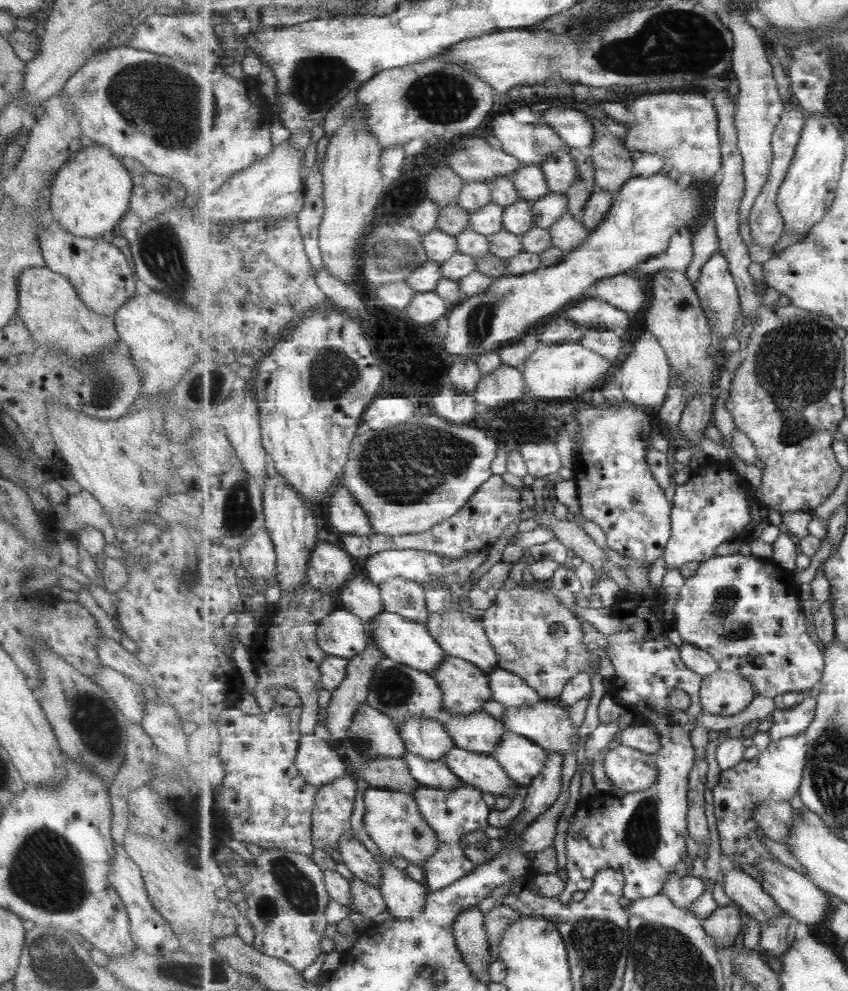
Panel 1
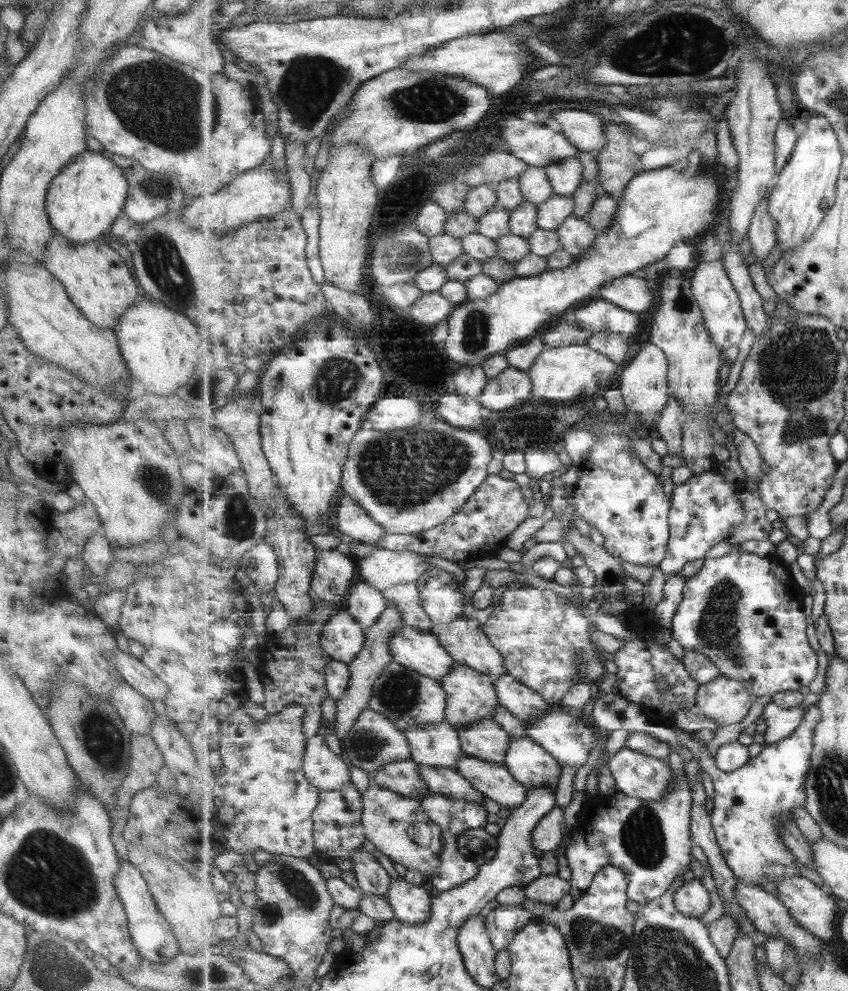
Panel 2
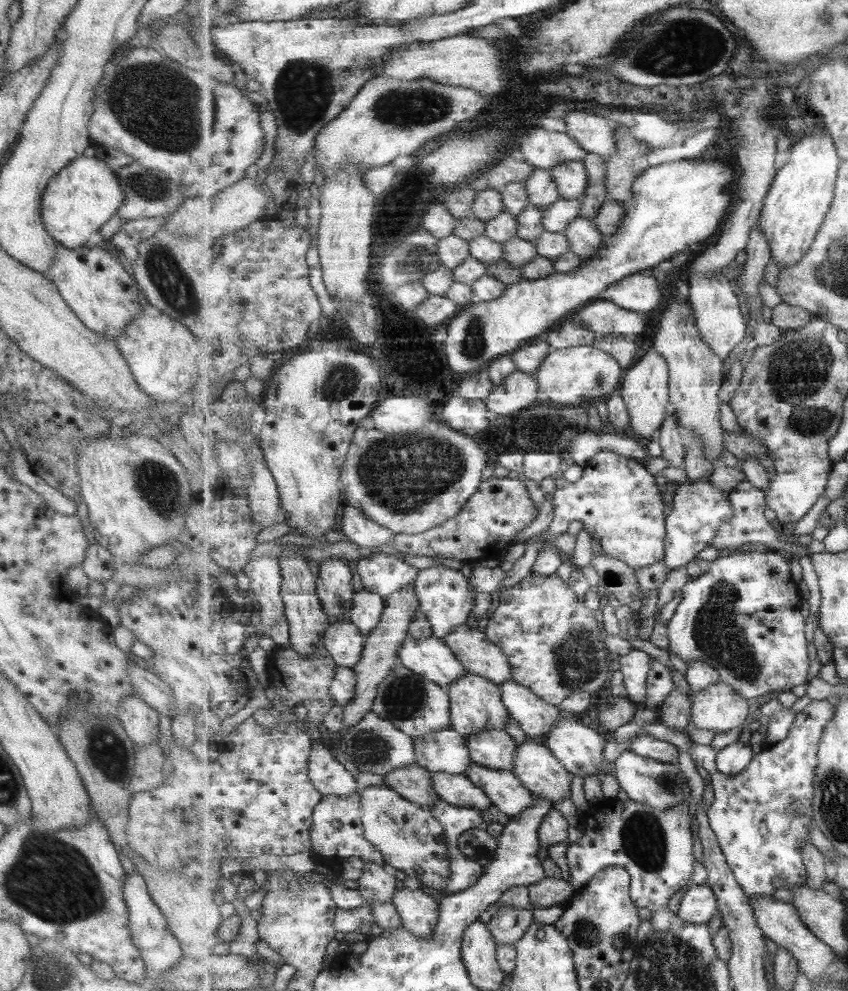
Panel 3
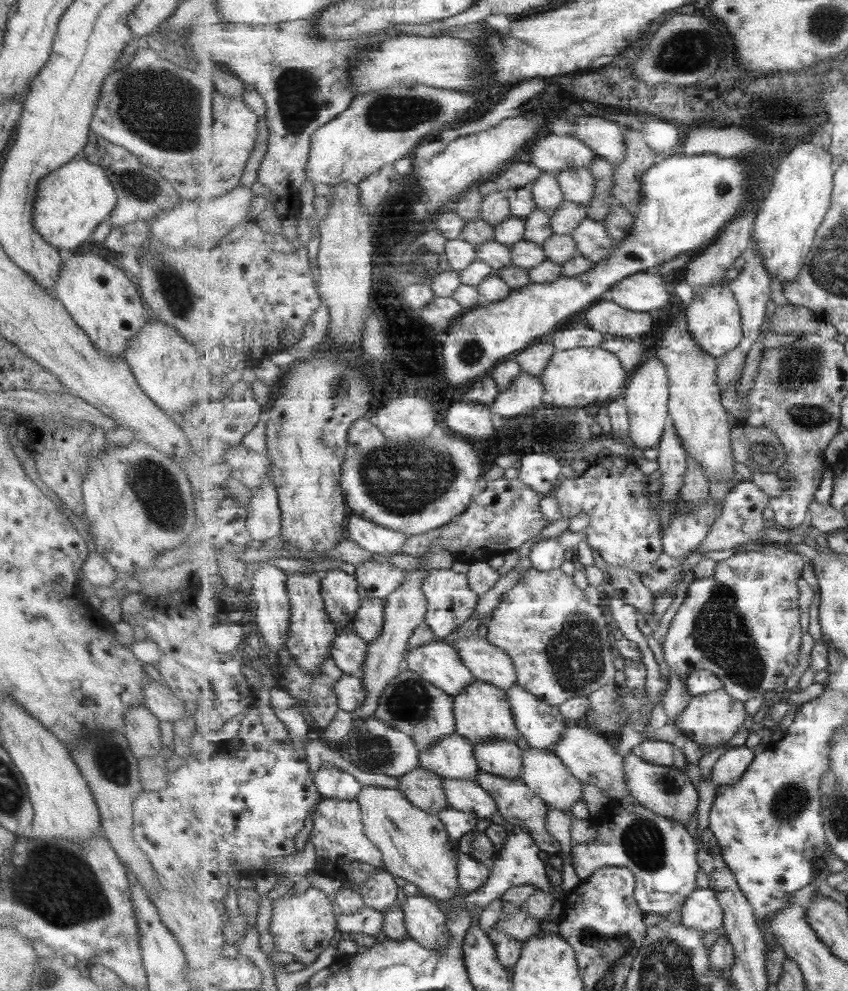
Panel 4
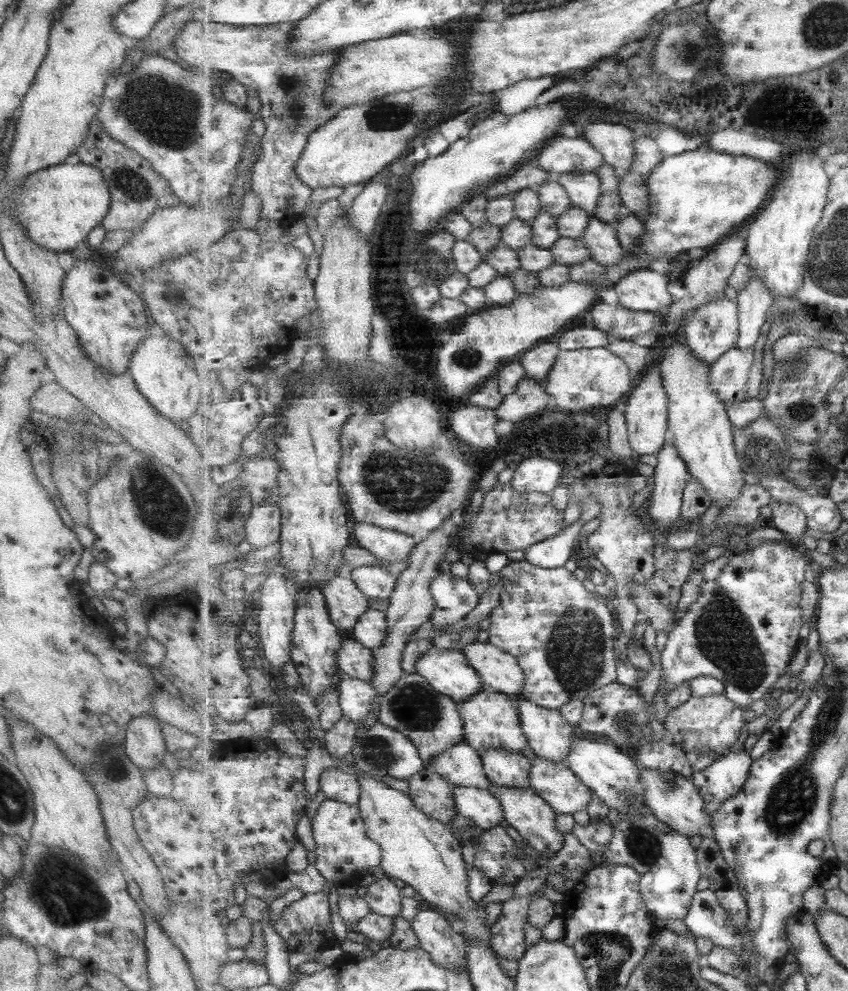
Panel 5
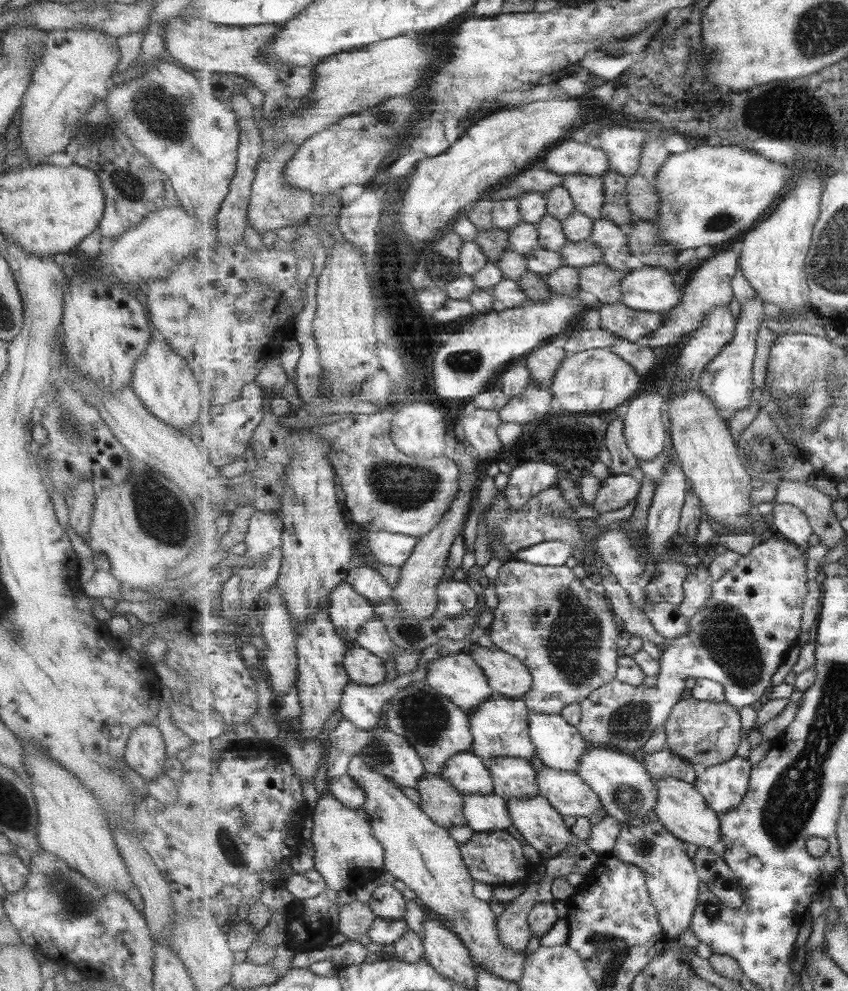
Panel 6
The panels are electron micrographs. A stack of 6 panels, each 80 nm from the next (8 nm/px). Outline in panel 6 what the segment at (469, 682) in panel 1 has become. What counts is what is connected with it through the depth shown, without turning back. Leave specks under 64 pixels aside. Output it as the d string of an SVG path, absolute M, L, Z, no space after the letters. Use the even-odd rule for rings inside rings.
M496 692L496 694L490 696L490 699L487 702L480 704L480 706L478 706L472 714L469 714L469 716L472 724L473 740L475 740L472 751L475 755L483 759L483 762L488 769L491 768L492 762L496 758L515 757L531 761L535 760L535 757L538 757L536 752L537 748L535 744L533 744L533 740L531 740L531 734L529 734L530 708L525 699L507 698L501 693Z

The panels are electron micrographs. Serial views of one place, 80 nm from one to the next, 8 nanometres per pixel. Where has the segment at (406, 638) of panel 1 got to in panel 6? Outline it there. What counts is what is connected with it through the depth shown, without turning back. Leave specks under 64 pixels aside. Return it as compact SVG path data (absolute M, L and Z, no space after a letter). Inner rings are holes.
M453 654L429 665L427 677L431 688L448 696L462 711L472 714L480 704L496 694L489 686L483 668L468 654Z

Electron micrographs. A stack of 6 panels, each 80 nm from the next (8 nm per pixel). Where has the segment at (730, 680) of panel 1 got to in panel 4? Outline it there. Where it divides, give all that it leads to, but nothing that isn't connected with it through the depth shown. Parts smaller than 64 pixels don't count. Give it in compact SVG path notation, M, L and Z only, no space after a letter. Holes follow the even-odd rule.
M722 688L703 696L692 697L691 702L674 724L680 729L681 734L692 739L696 746L718 745L727 747L727 742L733 740L733 736L739 732L739 728L745 724L745 720L747 720L745 704L733 698Z

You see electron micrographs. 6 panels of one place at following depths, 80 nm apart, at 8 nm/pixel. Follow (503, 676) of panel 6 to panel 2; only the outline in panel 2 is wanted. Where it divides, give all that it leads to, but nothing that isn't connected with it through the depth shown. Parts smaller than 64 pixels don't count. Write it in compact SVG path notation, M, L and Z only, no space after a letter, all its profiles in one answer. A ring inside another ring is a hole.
M463 615L455 623L434 625L432 634L457 663L497 679L508 674L505 657L493 646L481 622Z

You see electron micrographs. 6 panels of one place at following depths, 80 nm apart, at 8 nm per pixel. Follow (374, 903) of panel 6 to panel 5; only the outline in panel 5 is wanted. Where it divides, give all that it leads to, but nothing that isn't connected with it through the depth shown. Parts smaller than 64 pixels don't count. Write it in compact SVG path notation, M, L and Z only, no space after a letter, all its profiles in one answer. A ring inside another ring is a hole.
M379 873L378 879L368 887L365 899L372 912L391 917L399 916L403 910L402 892L389 876Z

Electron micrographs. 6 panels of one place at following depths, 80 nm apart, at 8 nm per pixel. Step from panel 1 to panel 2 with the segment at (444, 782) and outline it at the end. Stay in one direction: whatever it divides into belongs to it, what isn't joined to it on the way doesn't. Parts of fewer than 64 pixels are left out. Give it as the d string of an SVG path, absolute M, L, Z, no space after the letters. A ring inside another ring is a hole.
M423 766L422 777L431 791L467 802L485 802L485 795L457 769L444 766Z

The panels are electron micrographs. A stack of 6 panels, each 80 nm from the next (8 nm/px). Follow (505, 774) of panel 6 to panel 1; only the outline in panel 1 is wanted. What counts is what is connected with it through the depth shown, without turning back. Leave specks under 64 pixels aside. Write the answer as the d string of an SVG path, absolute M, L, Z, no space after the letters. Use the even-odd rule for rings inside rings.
M444 708L440 718L451 734L456 746L467 751L483 755L495 755L506 726L485 711L474 712L469 716L453 714Z

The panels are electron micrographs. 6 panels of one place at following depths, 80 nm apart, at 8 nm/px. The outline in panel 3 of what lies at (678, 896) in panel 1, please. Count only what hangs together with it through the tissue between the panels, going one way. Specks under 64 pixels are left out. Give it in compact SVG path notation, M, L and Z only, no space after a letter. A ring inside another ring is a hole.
M709 885L696 886L689 888L689 891L682 894L677 916L693 924L707 924L716 910L717 898Z

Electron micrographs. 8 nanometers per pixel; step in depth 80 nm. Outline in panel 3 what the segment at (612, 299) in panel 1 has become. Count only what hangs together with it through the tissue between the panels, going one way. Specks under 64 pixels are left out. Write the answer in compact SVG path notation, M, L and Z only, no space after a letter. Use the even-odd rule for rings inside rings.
M638 273L624 278L607 288L601 298L633 312L651 312L661 306L665 296L659 286L660 278L655 276L657 274L645 276Z

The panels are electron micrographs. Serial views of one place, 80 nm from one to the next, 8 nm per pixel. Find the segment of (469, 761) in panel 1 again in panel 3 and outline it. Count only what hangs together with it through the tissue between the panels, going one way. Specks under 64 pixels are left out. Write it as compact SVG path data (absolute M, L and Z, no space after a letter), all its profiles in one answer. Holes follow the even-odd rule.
M472 762L467 776L481 787L494 806L510 819L517 818L536 803L536 796L513 772L495 770Z

